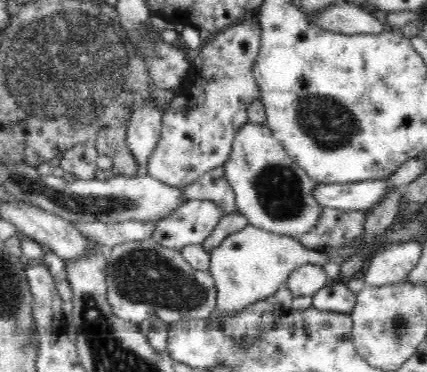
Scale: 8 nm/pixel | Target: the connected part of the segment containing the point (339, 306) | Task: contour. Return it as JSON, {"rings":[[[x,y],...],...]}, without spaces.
{"rings":[[[342,281],[336,282],[334,285],[326,284],[320,291],[316,291],[312,295],[312,305],[320,311],[351,315],[352,309],[356,305],[356,294]]]}

